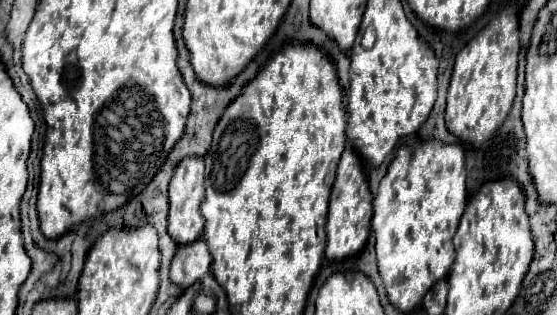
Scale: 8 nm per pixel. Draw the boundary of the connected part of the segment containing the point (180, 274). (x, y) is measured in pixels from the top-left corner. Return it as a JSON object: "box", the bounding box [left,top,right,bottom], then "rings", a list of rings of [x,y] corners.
{"box":[169,239,213,289],"rings":[[[197,239],[187,245],[179,245],[177,255],[173,257],[173,263],[171,263],[169,279],[175,285],[187,289],[189,285],[193,285],[203,275],[209,273],[211,263],[213,263],[211,251],[203,239]]]}

